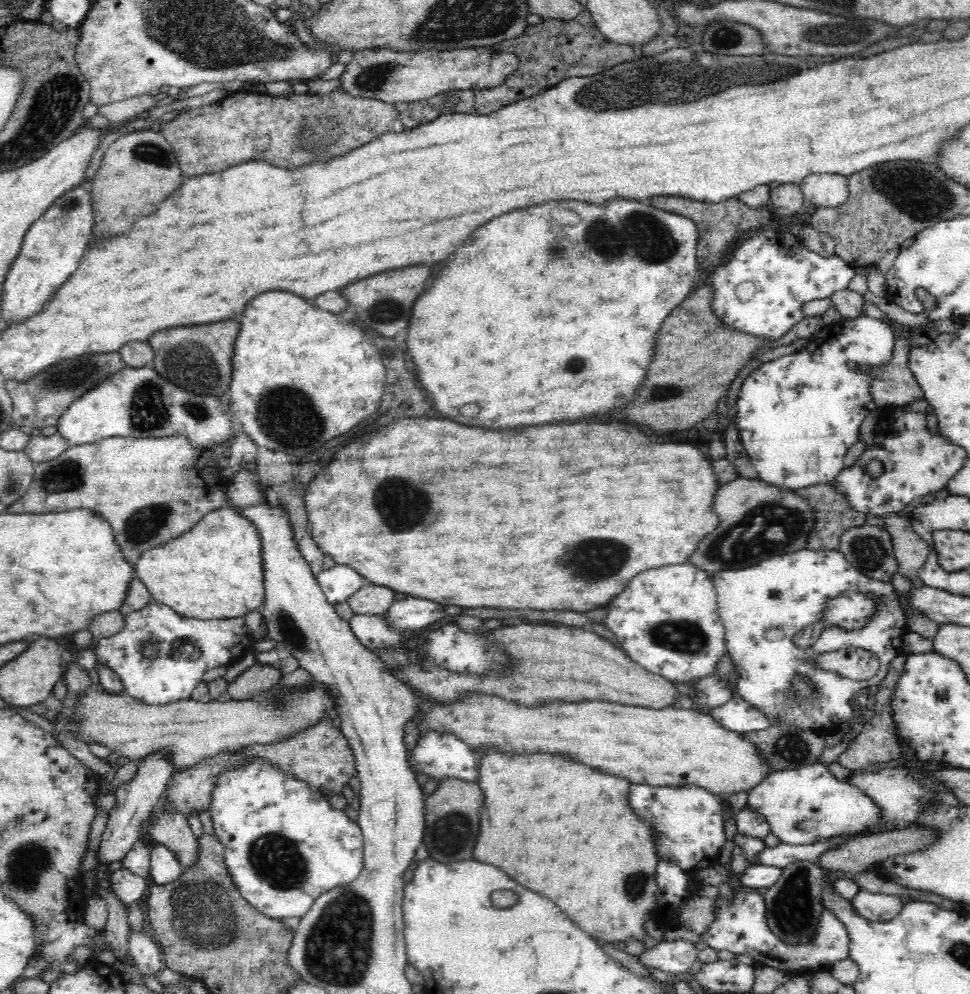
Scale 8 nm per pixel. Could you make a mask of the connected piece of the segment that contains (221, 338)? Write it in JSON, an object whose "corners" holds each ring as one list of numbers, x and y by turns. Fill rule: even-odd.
{"corners":[[224,320,202,326,178,326,156,332,150,338,154,351,153,369,162,378,194,395,225,398,232,380,232,354,240,334,240,322]]}

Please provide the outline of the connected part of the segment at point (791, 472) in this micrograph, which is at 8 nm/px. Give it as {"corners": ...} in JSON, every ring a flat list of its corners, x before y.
{"corners":[[866,314,854,321,846,319,842,322,842,331,833,337,826,334,826,329,820,329,801,350,762,363,740,386,736,400,738,433,759,478,770,484,797,490,842,480,846,471,844,458,859,441,864,418,872,410,878,409,871,396,872,375,866,371,856,371,848,364,852,361,861,368,888,364,892,358,894,332,889,324,873,320]]}

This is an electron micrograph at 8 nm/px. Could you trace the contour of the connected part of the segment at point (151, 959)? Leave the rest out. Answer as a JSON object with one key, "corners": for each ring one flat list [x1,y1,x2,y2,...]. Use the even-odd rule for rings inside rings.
{"corners":[[130,929,128,937,129,954,136,961,139,971,156,976,156,973,165,966,159,947,145,929,134,931]]}

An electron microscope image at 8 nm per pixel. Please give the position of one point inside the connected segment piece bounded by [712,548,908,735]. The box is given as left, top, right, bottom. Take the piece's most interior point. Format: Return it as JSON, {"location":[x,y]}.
{"location":[763,606]}

